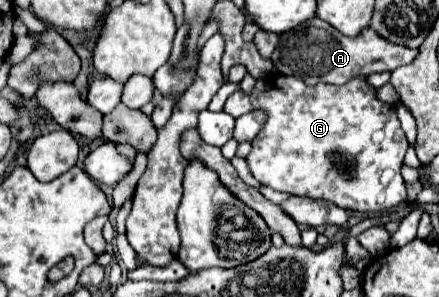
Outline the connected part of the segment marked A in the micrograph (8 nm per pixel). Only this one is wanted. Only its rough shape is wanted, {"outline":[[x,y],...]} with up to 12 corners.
{"outline":[[311,19],[279,35],[271,61],[307,85],[343,85],[417,57]]}

